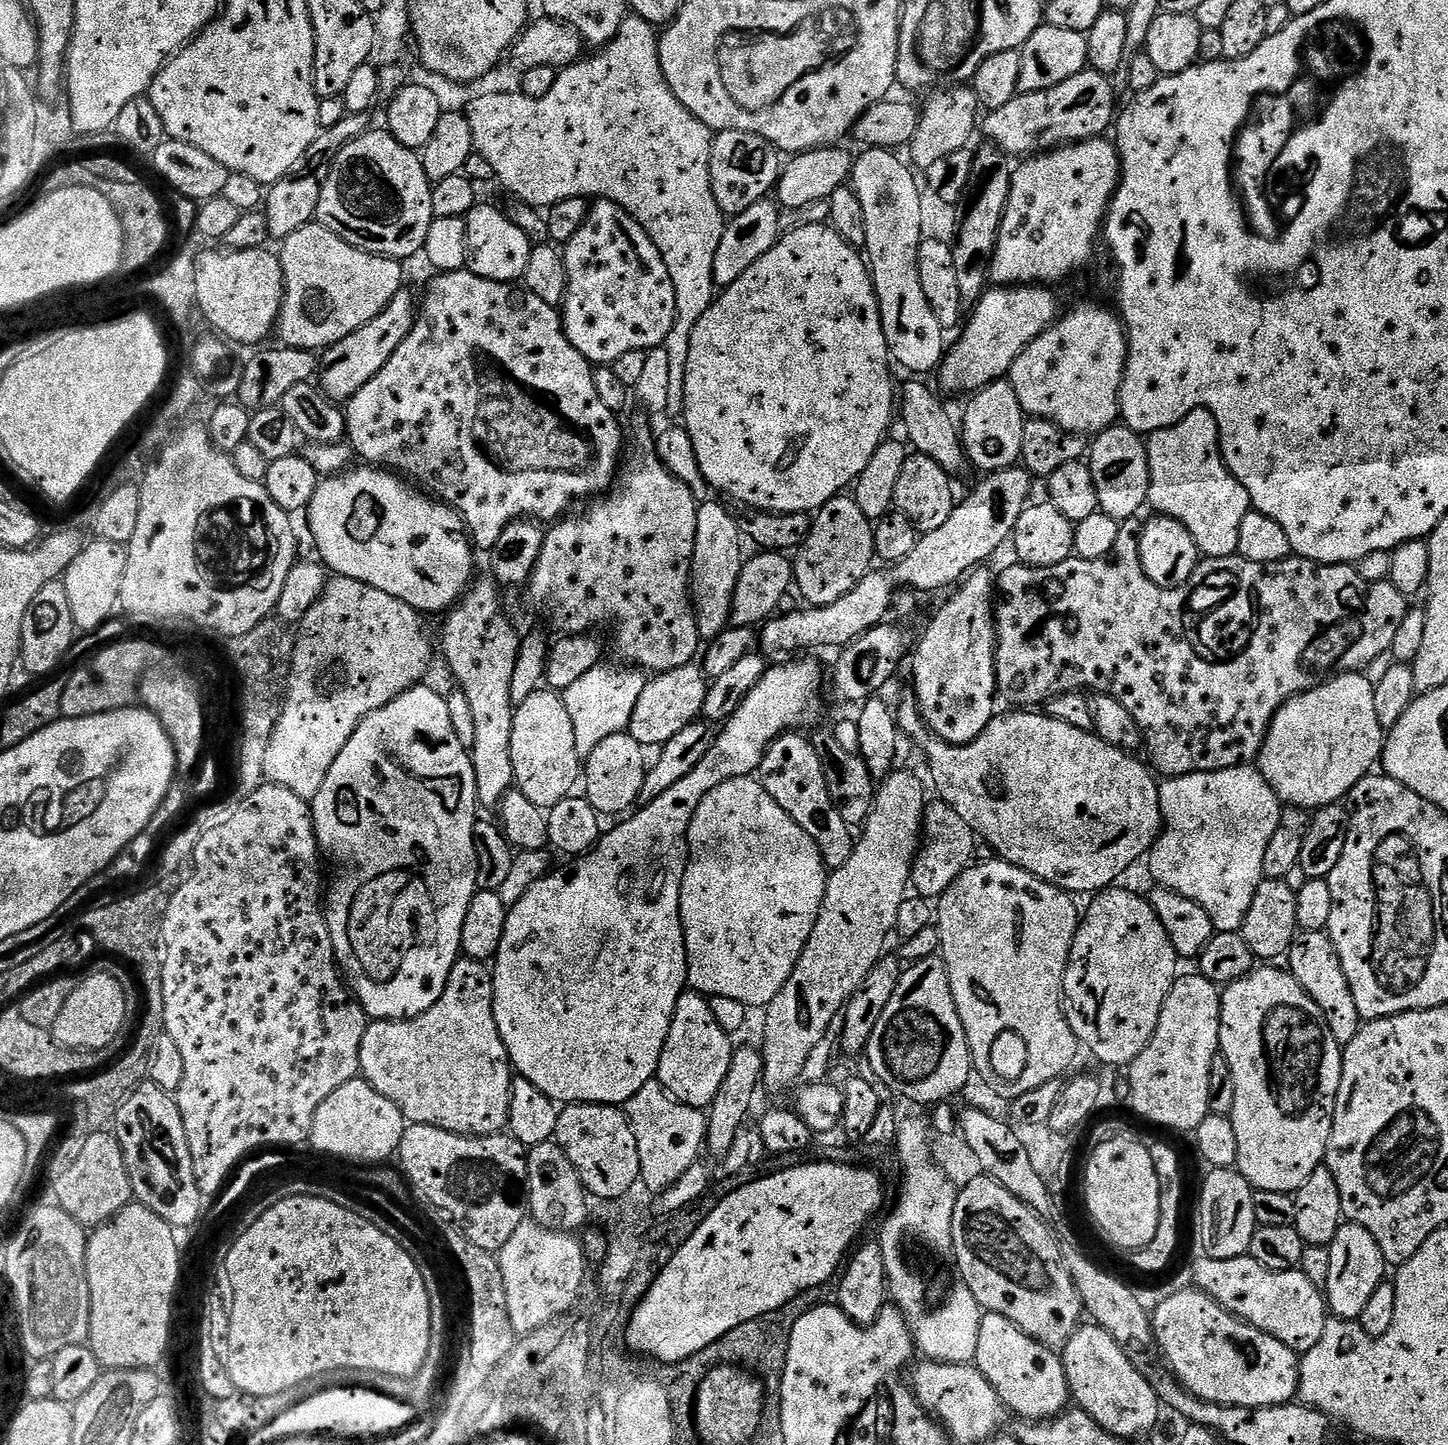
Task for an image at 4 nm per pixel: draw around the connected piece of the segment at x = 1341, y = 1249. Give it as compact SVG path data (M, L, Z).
M1347 1222L1341 1223L1338 1234L1334 1234L1327 1249L1330 1254L1330 1282L1326 1289L1326 1303L1331 1315L1349 1322L1359 1321L1374 1290L1378 1290L1378 1286L1386 1280L1382 1250L1378 1242L1374 1242L1374 1234L1370 1234L1370 1230Z

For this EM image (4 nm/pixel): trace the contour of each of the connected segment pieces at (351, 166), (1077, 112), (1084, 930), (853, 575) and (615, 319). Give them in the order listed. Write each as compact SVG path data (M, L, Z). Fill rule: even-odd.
M369 130L364 132L358 138L354 138L337 156L331 157L330 167L327 169L328 177L323 177L320 186L320 197L318 198L318 210L315 214L315 219L322 226L326 226L326 230L330 230L334 234L338 234L338 238L342 238L346 242L350 242L350 246L360 248L364 252L372 252L376 256L390 256L394 260L401 262L407 261L407 256L412 256L423 249L426 242L426 230L430 230L432 221L432 186L433 181L429 180L426 170L424 169L424 161L411 148L404 148L402 142L398 142L386 130Z
M1087 68L1048 91L1017 93L1010 102L994 108L985 122L983 119L980 128L984 130L984 138L1014 158L1027 158L1065 144L1097 139L1111 129L1118 110L1116 92L1109 80L1105 73Z
M1113 886L1091 897L1092 905L1083 913L1070 950L1064 978L1064 1010L1070 1030L1077 1040L1104 1064L1130 1066L1146 1050L1162 1006L1178 979L1178 957L1170 938L1151 903L1128 888Z
M846 494L831 499L815 513L811 532L793 563L794 584L805 603L811 607L830 605L849 593L871 571L875 559L873 527L856 500Z
M597 199L589 207L586 222L582 224L578 234L563 245L562 255L566 266L566 294L562 305L564 333L593 366L611 366L622 354L631 352L651 353L652 348L659 349L668 340L668 335L676 325L676 295L674 282L670 282L670 274L666 270L666 262L662 262L662 254L650 242L646 230L638 226L638 222L622 206L609 200Z

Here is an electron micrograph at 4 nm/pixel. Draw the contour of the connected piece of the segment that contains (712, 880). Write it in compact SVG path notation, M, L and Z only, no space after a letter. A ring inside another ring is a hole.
M739 776L710 790L710 794L702 798L690 822L687 841L688 865L684 871L680 891L680 917L684 927L684 941L688 955L687 987L709 998L714 996L734 998L734 1002L742 1002L749 1010L767 1009L769 1002L782 990L782 986L786 986L790 974L794 974L798 966L798 958L802 958L802 950L806 950L806 942L810 942L826 894L830 870L825 866L814 838L810 838L810 834L806 834L806 830L802 830L802 826L798 826L798 822L794 822L794 818L790 818L790 814L786 814L786 810L782 810L778 802L774 802L774 798L770 798L768 791L760 785L759 779L752 776Z

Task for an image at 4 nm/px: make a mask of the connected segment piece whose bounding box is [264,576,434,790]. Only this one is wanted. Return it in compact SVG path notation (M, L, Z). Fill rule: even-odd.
M345 576L329 579L324 593L302 617L294 632L286 695L278 726L274 726L274 738L270 738L270 746L266 746L264 775L271 783L297 790L319 788L334 758L338 758L342 746L346 746L358 725L371 712L394 702L394 698L425 679L432 652L434 656L434 644L428 641L420 620L421 613L415 608L406 606L406 602L398 598L390 598L390 594L382 594L382 590L374 590L374 586L366 586L366 582Z

